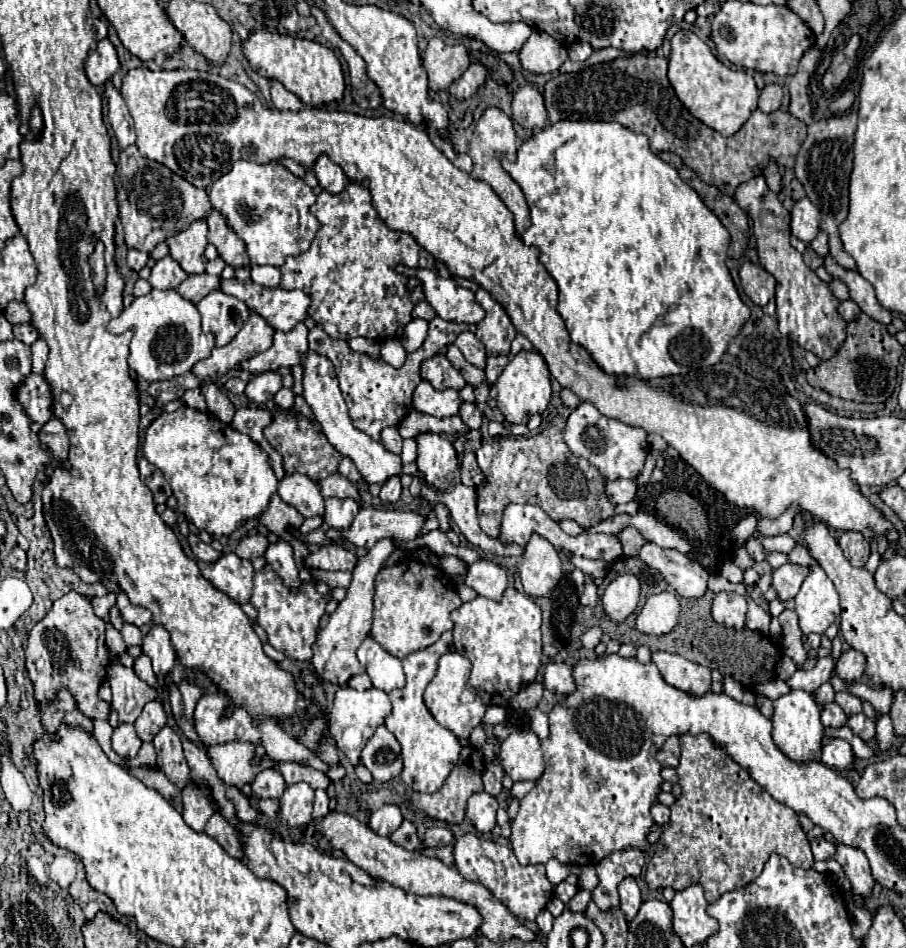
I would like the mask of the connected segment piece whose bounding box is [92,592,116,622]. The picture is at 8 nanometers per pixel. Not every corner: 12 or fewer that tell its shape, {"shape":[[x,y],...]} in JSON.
{"shape":[[116,594],[94,598],[94,612],[108,622],[108,612],[116,604]]}

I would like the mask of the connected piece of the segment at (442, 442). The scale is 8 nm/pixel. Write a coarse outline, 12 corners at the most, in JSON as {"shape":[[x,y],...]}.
{"shape":[[420,434],[418,470],[428,486],[452,486],[458,454],[442,434]]}

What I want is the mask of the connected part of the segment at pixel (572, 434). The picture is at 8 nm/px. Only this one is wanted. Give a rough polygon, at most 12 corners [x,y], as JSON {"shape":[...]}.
{"shape":[[582,402],[564,442],[606,482],[636,480],[650,452],[644,428]]}

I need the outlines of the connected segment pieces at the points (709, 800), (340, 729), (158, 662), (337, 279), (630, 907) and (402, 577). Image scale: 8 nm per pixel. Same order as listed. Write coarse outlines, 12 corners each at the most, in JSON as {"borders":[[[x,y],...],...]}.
{"borders":[[[710,734],[680,736],[682,794],[652,890],[750,884],[772,852],[812,868],[792,808]],[[336,692],[328,728],[354,766],[392,712],[388,694]],[[152,626],[142,650],[154,672],[168,676],[176,662],[170,634]],[[368,188],[320,192],[320,230],[280,286],[330,338],[396,338],[406,276],[434,268]],[[633,877],[618,886],[620,908],[628,922],[636,916],[641,891]],[[410,558],[376,576],[370,638],[402,660],[452,630],[462,600]]]}

